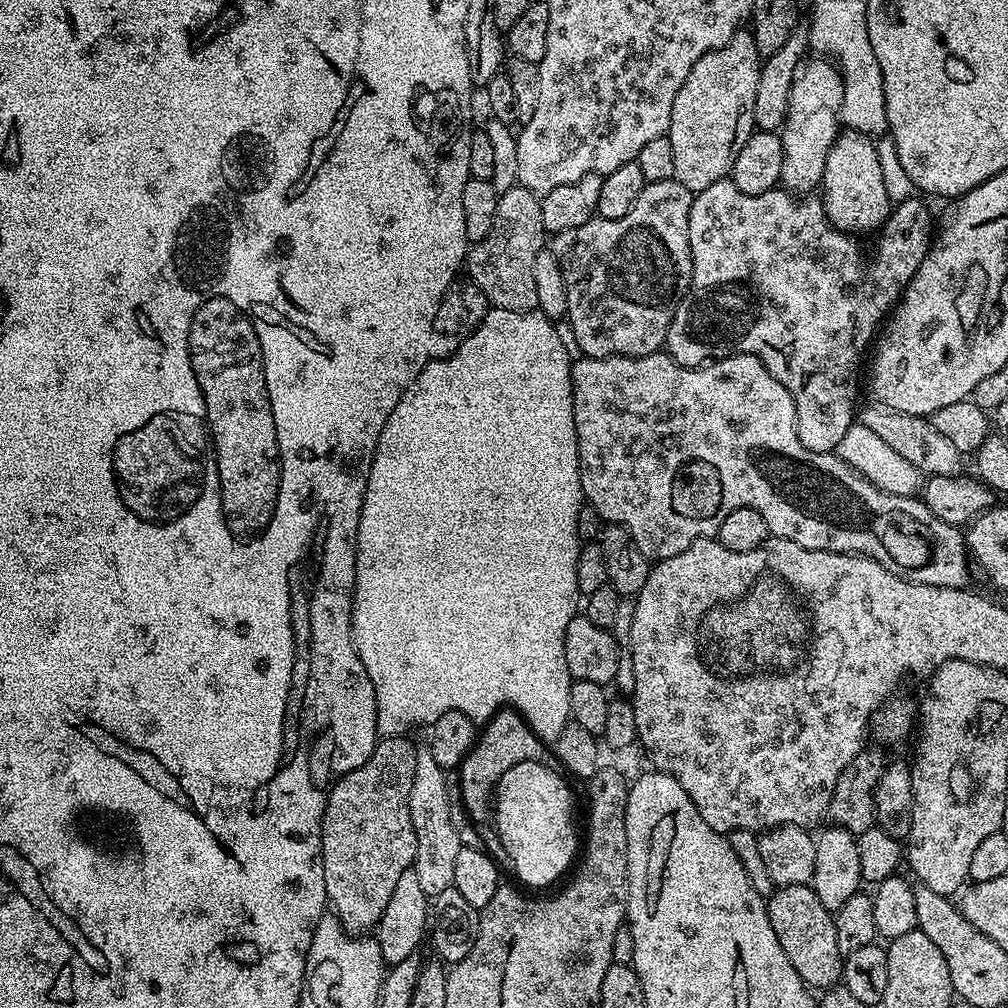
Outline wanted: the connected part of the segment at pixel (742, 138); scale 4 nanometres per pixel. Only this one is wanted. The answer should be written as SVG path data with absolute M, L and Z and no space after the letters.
M741 30L736 32L730 38L730 42L726 42L721 48L710 50L706 54L702 54L702 58L698 58L698 62L694 62L694 66L690 70L690 74L686 78L686 82L682 82L682 86L678 90L678 94L672 103L670 110L670 126L666 133L670 146L674 150L674 178L682 186L686 186L689 192L695 194L706 190L706 186L714 186L714 182L725 179L732 171L732 163L734 158L738 158L738 150L742 150L742 146L746 146L746 142L751 138L756 128L756 119L754 118L754 97L758 95L758 78L760 77L760 65L762 57L756 48L756 43L752 37L751 31Z

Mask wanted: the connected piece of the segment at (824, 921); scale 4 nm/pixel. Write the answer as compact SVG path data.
M785 884L777 887L766 903L770 926L774 926L774 934L798 978L812 990L837 987L844 975L844 965L838 950L836 921L833 913L822 906L816 891L807 884Z

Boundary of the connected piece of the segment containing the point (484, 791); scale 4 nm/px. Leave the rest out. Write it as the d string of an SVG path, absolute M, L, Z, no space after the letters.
M515 710L496 712L479 729L476 742L469 750L468 757L459 766L460 785L458 785L458 791L460 793L461 805L468 811L468 816L473 822L481 822L480 820L486 819L487 816L489 819L494 812L493 800L496 783L500 781L502 774L506 774L506 770L510 770L510 766L518 766L518 762L538 762L539 764L551 765L553 760L553 749L545 741L536 737L534 730L519 712Z

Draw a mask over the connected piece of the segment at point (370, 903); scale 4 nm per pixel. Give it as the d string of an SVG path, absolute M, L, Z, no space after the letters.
M379 751L370 754L362 766L348 772L328 789L328 801L324 807L324 817L320 827L322 838L322 858L324 861L324 881L328 904L341 924L353 934L364 934L375 929L380 923L390 894L406 869L412 866L416 857L416 835L414 822L410 822L410 783L404 774L380 776Z

